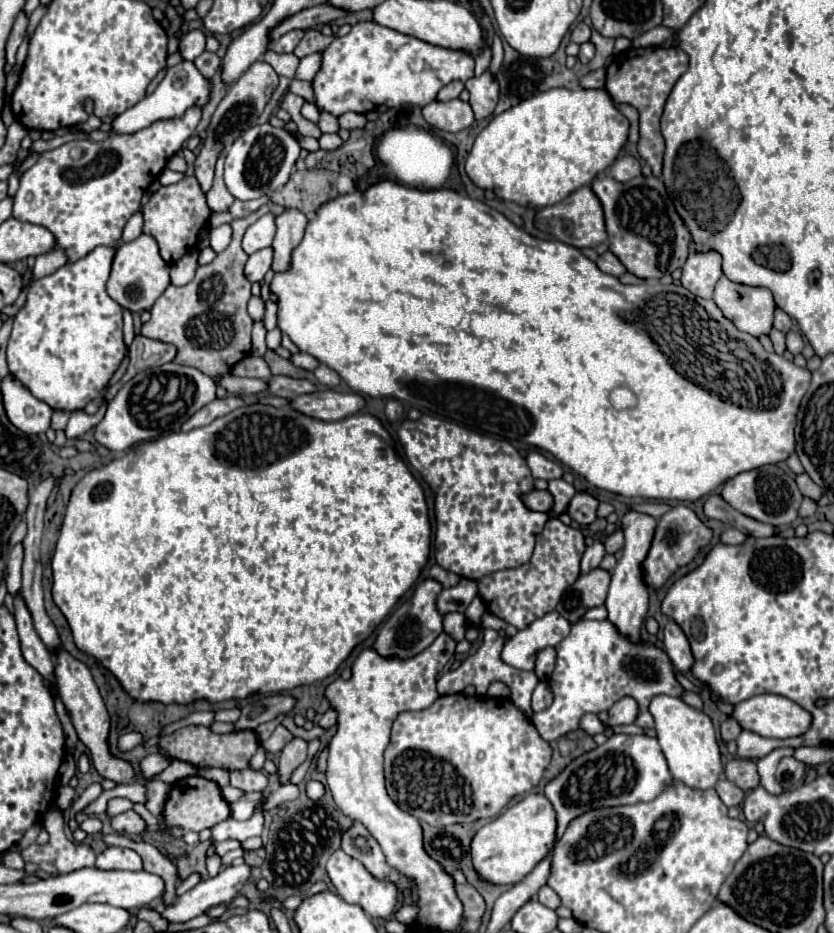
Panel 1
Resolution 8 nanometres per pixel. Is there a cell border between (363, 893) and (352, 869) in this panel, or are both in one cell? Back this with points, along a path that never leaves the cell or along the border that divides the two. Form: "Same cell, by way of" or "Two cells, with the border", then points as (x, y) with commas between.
Same cell, by way of (367, 881)

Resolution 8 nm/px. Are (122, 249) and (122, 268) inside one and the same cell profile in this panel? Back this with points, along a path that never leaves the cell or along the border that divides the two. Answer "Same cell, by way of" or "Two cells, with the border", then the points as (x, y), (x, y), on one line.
Same cell, by way of (126, 266)

